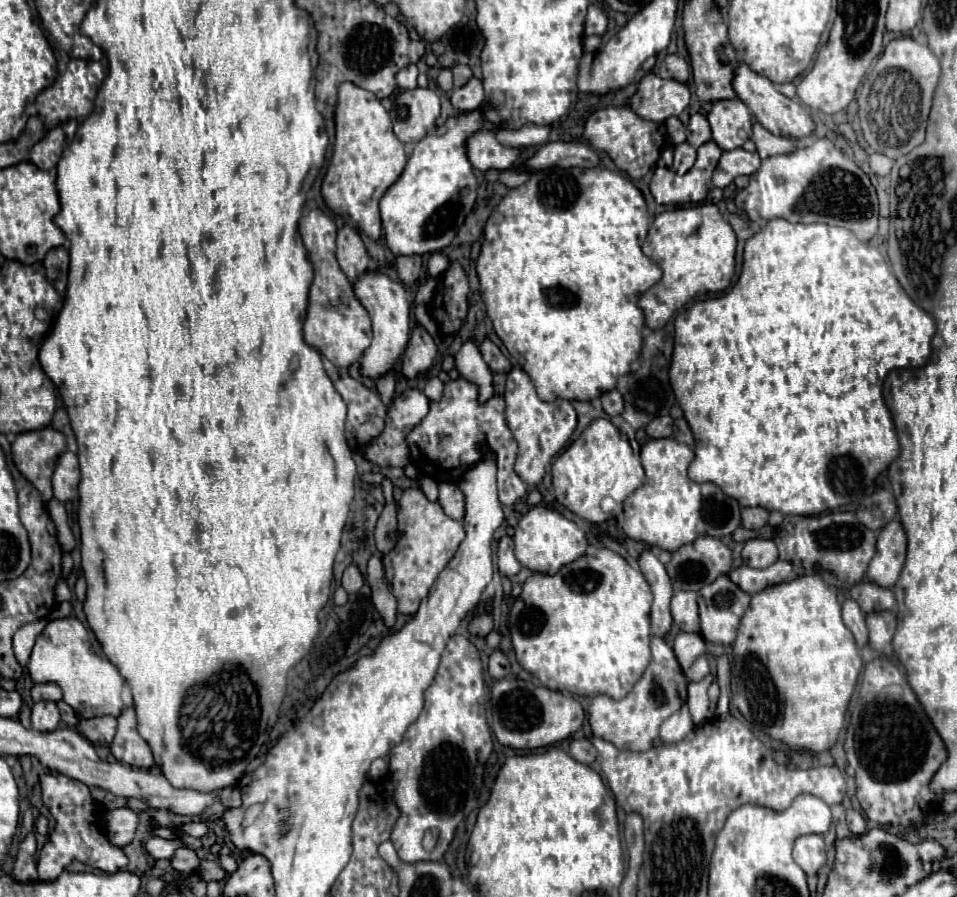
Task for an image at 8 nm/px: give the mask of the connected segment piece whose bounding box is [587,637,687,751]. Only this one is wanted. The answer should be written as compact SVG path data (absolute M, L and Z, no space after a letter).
M651 637L651 663L645 669L643 677L635 683L629 695L621 701L615 701L607 695L597 695L589 703L589 725L595 737L601 737L623 751L647 751L659 737L661 723L679 711L687 699L687 679L679 661L675 659L673 649L659 637Z

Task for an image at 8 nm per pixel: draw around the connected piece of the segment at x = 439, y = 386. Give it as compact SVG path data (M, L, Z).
M431 377L431 379L427 381L427 385L425 385L423 393L427 395L427 399L429 399L429 401L441 399L441 395L443 395L443 383L441 383L441 379L439 379L439 377Z

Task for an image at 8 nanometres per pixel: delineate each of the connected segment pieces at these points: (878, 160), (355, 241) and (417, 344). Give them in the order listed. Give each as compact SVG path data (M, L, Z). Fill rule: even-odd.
M869 153L869 165L871 165L871 171L877 173L877 175L887 175L893 167L893 161L887 159L885 155L879 155L879 153Z
M343 225L337 231L337 261L351 283L355 283L357 277L369 269L369 255L363 239L351 225Z
M415 325L409 345L407 345L403 359L401 359L403 377L413 379L419 373L425 373L431 367L435 353L437 353L437 345L433 343L433 337L423 327Z

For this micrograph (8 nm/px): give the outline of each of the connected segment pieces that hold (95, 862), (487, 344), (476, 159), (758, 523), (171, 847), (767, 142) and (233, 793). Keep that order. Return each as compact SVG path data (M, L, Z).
M49 773L41 777L41 789L43 789L43 803L55 819L55 829L39 855L37 863L39 881L55 881L73 859L93 869L101 869L105 873L117 873L125 869L127 855L123 853L123 849L107 841L103 831L103 821L99 815L99 805L91 797L91 791L85 783L69 779L59 773Z
M485 339L479 349L481 349L481 355L483 355L485 363L487 363L495 373L509 373L509 371L511 371L511 363L507 361L507 357L501 353L501 349L499 349L493 341Z
M479 131L467 141L467 153L473 167L485 173L489 169L511 169L517 163L521 151L515 147L501 145L491 131Z
M745 507L743 509L743 527L761 529L769 519L769 513L763 507Z
M151 835L151 837L145 841L145 849L147 849L147 853L149 853L153 859L171 859L173 853L175 853L179 847L189 847L189 845L183 843L179 837L161 839L161 837Z
M759 123L753 125L753 137L751 137L759 149L761 159L771 157L771 155L781 155L781 153L791 153L799 147L799 143L795 139L789 137L777 137L769 131L765 131Z
M223 789L223 805L225 807L239 807L241 795L237 789Z

